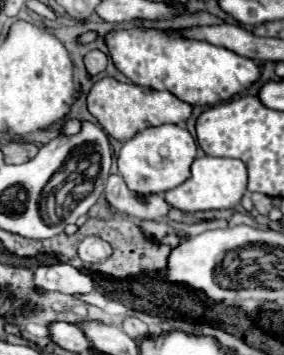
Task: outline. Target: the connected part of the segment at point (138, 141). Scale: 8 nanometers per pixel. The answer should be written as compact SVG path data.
M163 124L157 128L145 128L127 140L119 152L119 174L125 178L127 186L141 194L163 194L179 184L183 184L191 174L191 164L195 160L197 146L189 130L181 124Z

